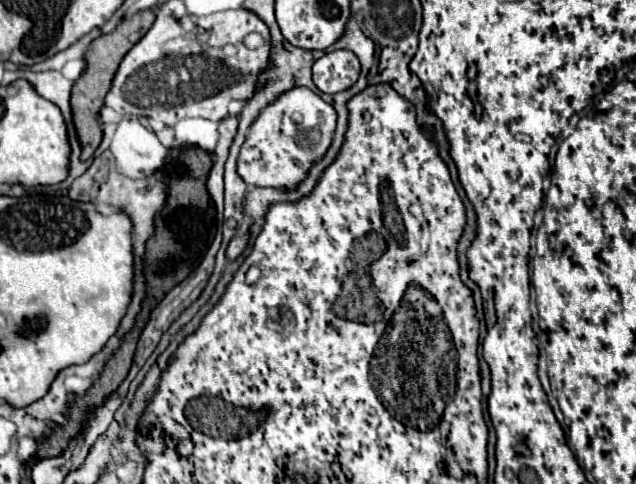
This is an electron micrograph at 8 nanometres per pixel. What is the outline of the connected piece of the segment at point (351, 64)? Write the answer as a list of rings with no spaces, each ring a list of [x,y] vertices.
[[[329,51],[313,63],[313,81],[323,93],[339,93],[357,81],[360,71],[359,59],[353,52]]]

